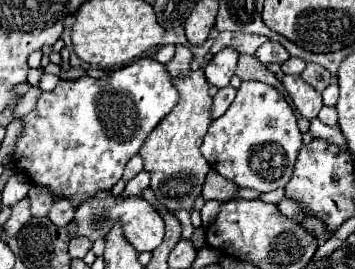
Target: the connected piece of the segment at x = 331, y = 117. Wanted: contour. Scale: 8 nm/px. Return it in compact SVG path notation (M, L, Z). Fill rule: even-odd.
M324 106L324 108L320 110L318 118L320 118L324 124L328 124L328 126L338 126L338 112L336 112L334 106Z

